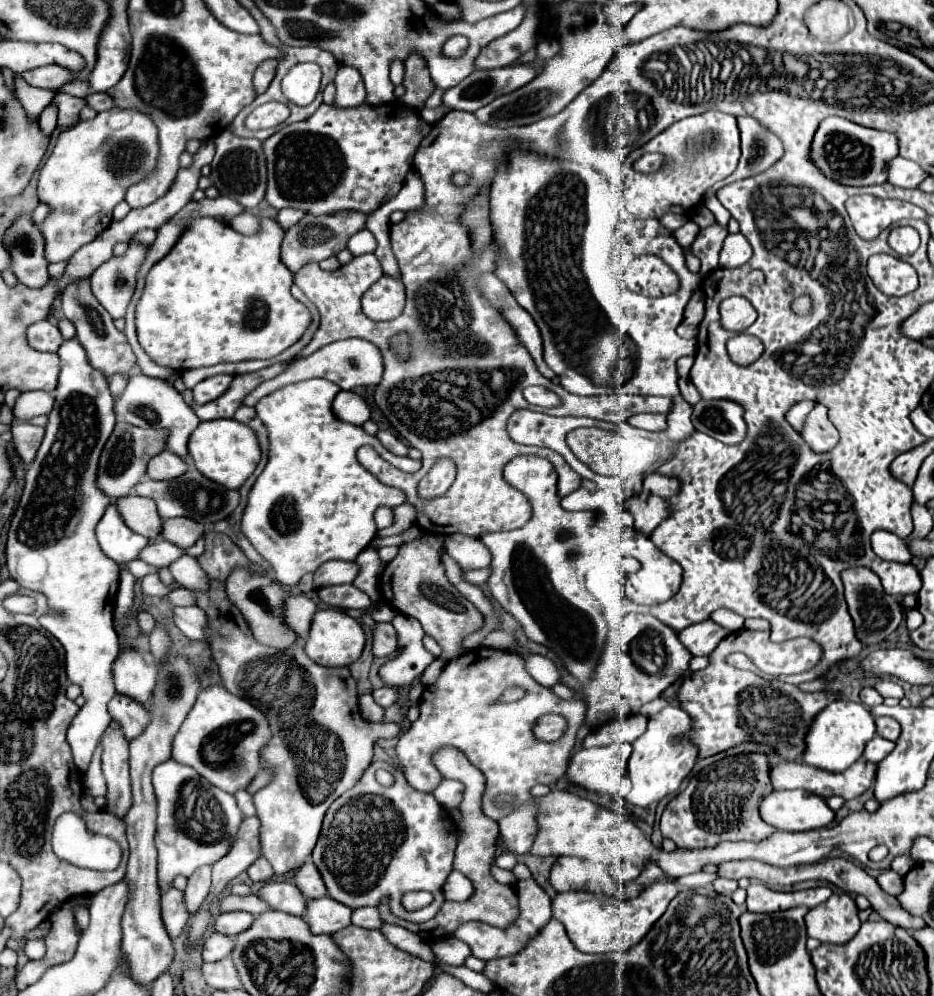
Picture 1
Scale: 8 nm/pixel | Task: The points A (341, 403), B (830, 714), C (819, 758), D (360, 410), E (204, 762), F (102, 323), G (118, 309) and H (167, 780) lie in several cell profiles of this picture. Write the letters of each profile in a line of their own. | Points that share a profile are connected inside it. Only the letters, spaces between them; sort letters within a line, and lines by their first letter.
A D
B C
E
F
G
H

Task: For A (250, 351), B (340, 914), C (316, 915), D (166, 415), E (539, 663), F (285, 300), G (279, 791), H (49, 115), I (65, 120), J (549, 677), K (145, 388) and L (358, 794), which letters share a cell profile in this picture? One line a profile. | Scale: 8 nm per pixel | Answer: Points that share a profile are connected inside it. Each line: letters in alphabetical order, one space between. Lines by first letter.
A F
B C
D K
E J
G
H
I
L

